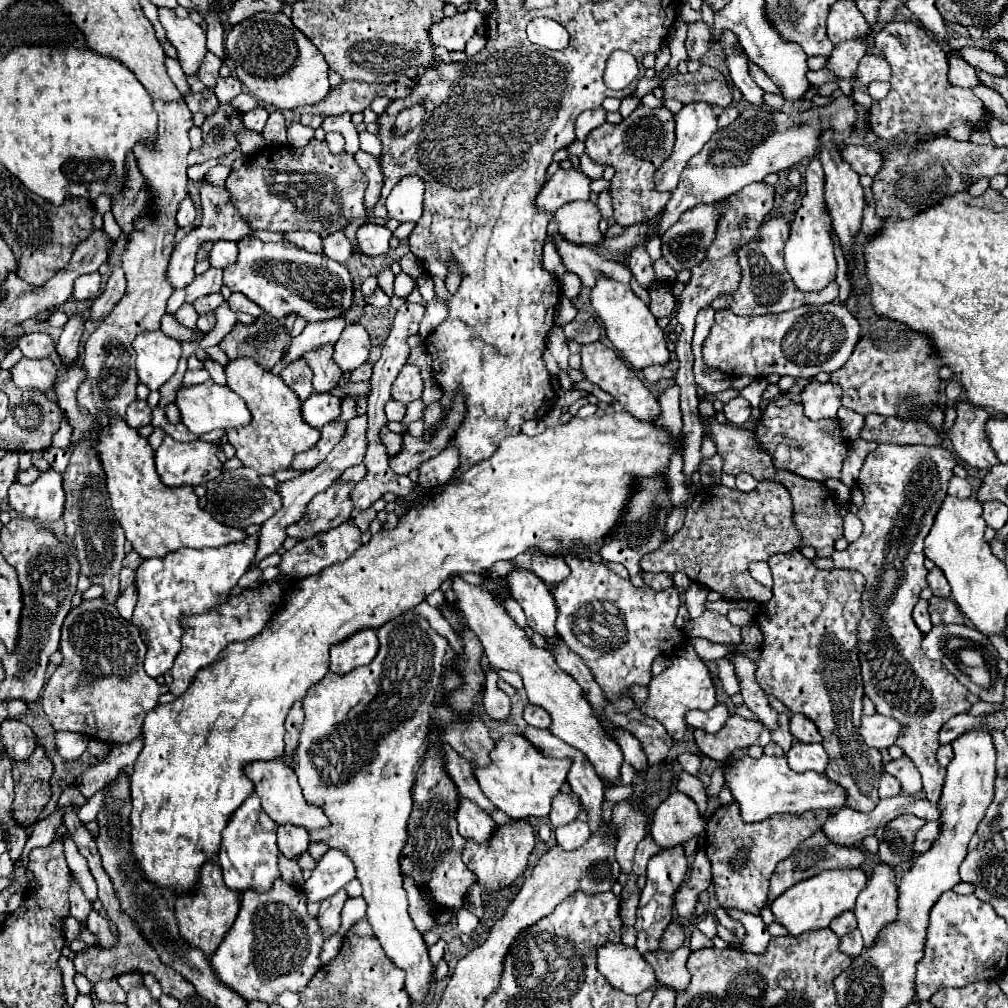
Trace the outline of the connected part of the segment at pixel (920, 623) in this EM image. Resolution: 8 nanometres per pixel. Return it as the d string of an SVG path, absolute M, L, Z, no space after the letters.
M918 600L918 604L914 606L912 616L914 616L916 626L918 626L924 634L932 630L932 622L930 622L930 616L928 616L928 602L926 602L926 600Z

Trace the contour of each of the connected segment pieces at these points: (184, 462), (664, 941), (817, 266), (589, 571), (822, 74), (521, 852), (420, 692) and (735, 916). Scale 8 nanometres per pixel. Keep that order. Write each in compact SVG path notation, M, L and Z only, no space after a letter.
M166 436L156 450L156 470L166 486L198 486L222 472L214 444L196 440L190 444Z
M670 922L660 938L660 948L666 950L666 952L672 952L676 948L680 948L684 944L684 930L680 924L676 922Z
M816 158L810 160L810 164L806 166L806 194L792 222L790 238L784 248L784 260L786 260L788 274L794 278L796 286L804 292L822 290L836 278L838 266L834 256L832 226L830 226L830 216L826 214L826 202L824 202L824 170Z
M564 556L566 564L570 566L570 576L552 586L552 596L556 596L558 618L556 618L556 632L560 638L576 652L584 664L590 668L596 684L602 688L608 700L616 700L622 696L622 690L628 684L648 684L652 678L652 662L658 656L658 640L664 642L668 648L678 648L684 642L684 632L674 628L674 620L680 608L680 596L674 586L666 590L652 590L648 586L636 588L630 580L622 580L616 576L604 562L582 560L578 556Z
M826 68L824 70L818 70L818 72L808 72L806 78L808 78L810 84L816 84L816 86L820 86L824 82L834 82L836 80L836 76L832 76L832 72L828 72Z
M514 820L508 824L502 824L496 828L496 832L490 836L490 840L478 844L474 840L468 840L462 852L464 864L476 874L478 884L482 884L488 890L496 890L498 886L512 884L516 878L522 876L526 868L526 860L530 852L534 850L534 830L528 820Z
M404 612L394 620L378 628L380 650L376 658L364 668L356 668L344 676L328 672L324 680L308 690L302 702L306 720L300 734L300 746L296 750L296 776L304 790L308 804L316 804L330 820L328 828L310 832L310 844L324 842L330 848L346 852L354 866L356 878L364 888L364 900L368 902L368 922L380 940L386 956L406 972L406 990L414 1002L422 1002L428 994L434 966L428 958L428 946L422 934L416 930L410 914L406 890L402 888L400 852L406 846L406 826L412 812L412 786L416 780L414 766L420 764L420 748L430 734L432 704L438 696L444 656L448 640L432 630L426 618L416 612Z
M726 908L728 916L736 922L740 922L746 930L746 938L742 940L740 948L746 952L754 952L754 954L762 954L770 942L770 934L766 930L766 924L762 922L760 916L748 914L748 912L740 912L738 908Z

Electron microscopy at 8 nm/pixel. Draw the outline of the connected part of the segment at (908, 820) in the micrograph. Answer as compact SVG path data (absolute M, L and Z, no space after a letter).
M900 814L898 818L890 820L884 828L880 828L880 832L876 832L876 838L880 842L878 854L882 862L890 866L900 866L908 862L914 856L912 852L914 834L924 824L926 824L924 820L912 814Z

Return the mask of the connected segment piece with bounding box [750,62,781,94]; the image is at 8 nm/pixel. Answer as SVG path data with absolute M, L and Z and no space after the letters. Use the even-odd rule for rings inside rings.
M750 62L750 76L752 76L752 80L756 80L756 84L764 90L764 92L780 94L780 88L758 68L758 66L754 66L752 62ZM752 70L758 70L758 72L752 72Z

